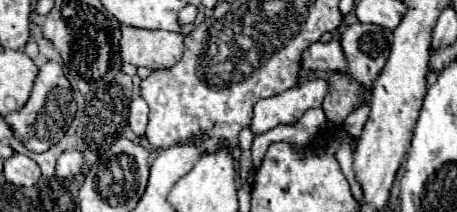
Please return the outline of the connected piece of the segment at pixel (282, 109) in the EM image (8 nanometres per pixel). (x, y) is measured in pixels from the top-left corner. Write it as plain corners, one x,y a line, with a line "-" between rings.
317,77
313,81
307,81
303,87
287,89
271,99
261,99
255,105
251,131
259,135
277,127
279,123
295,123
303,115
303,111
319,107
327,91
329,91
329,81

